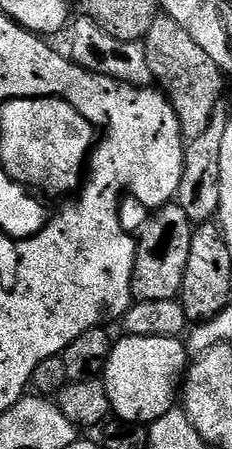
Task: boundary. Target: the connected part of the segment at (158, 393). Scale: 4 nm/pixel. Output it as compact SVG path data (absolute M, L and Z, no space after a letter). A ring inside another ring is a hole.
M124 335L121 338L120 342L117 340L113 344L112 352L104 365L102 380L106 387L106 395L112 404L112 413L119 420L149 426L152 422L162 419L162 415L177 408L178 394L181 392L190 364L188 349L183 345L180 337L129 337Z

